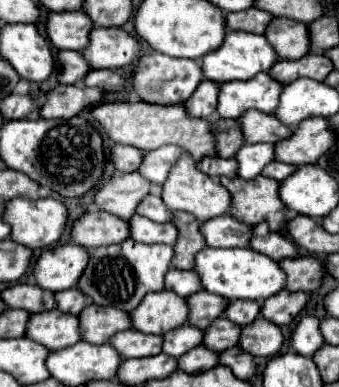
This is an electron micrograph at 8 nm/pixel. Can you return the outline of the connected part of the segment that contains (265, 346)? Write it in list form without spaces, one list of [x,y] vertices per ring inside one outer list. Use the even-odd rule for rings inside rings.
[[[257,316],[251,324],[241,328],[239,348],[249,352],[251,356],[271,358],[281,350],[283,334],[281,328],[273,322],[267,322],[263,316]]]

